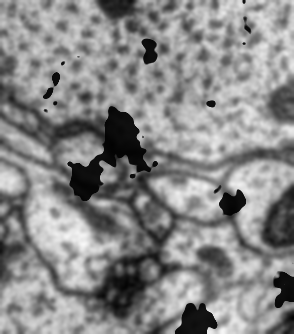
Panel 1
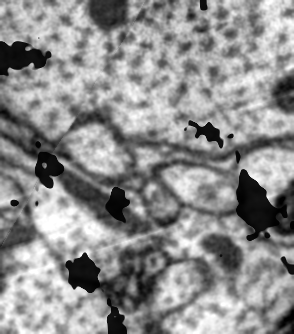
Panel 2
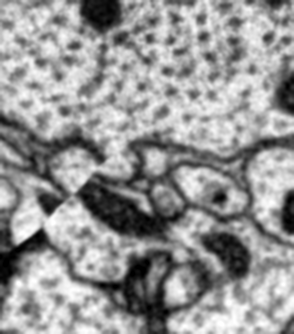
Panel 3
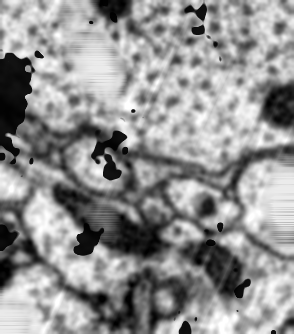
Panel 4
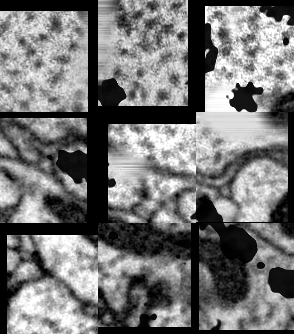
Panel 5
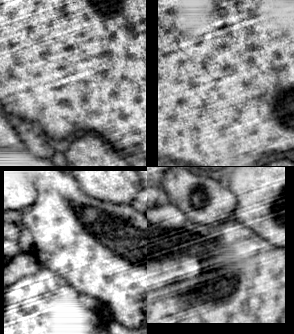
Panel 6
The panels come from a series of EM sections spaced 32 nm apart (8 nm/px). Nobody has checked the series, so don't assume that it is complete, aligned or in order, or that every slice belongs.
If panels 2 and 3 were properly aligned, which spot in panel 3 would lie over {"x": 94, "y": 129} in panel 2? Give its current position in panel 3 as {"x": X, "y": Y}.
{"x": 76, "y": 151}

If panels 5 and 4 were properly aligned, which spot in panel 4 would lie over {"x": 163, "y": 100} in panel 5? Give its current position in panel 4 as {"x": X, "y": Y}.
{"x": 172, "y": 106}

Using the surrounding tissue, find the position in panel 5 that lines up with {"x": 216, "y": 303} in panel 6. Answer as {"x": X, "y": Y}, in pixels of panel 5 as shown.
{"x": 227, "y": 310}

